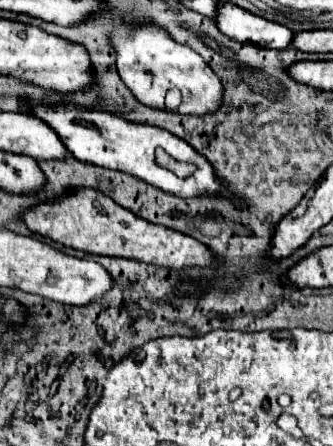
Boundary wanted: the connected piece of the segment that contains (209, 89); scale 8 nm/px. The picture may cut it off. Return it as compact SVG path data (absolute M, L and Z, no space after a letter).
M120 17L114 21L108 39L116 55L118 73L140 103L164 109L166 91L180 89L182 103L178 107L178 113L202 115L218 109L218 103L222 99L222 83L196 51L176 43L164 27L152 23L128 23L124 21L124 17Z

